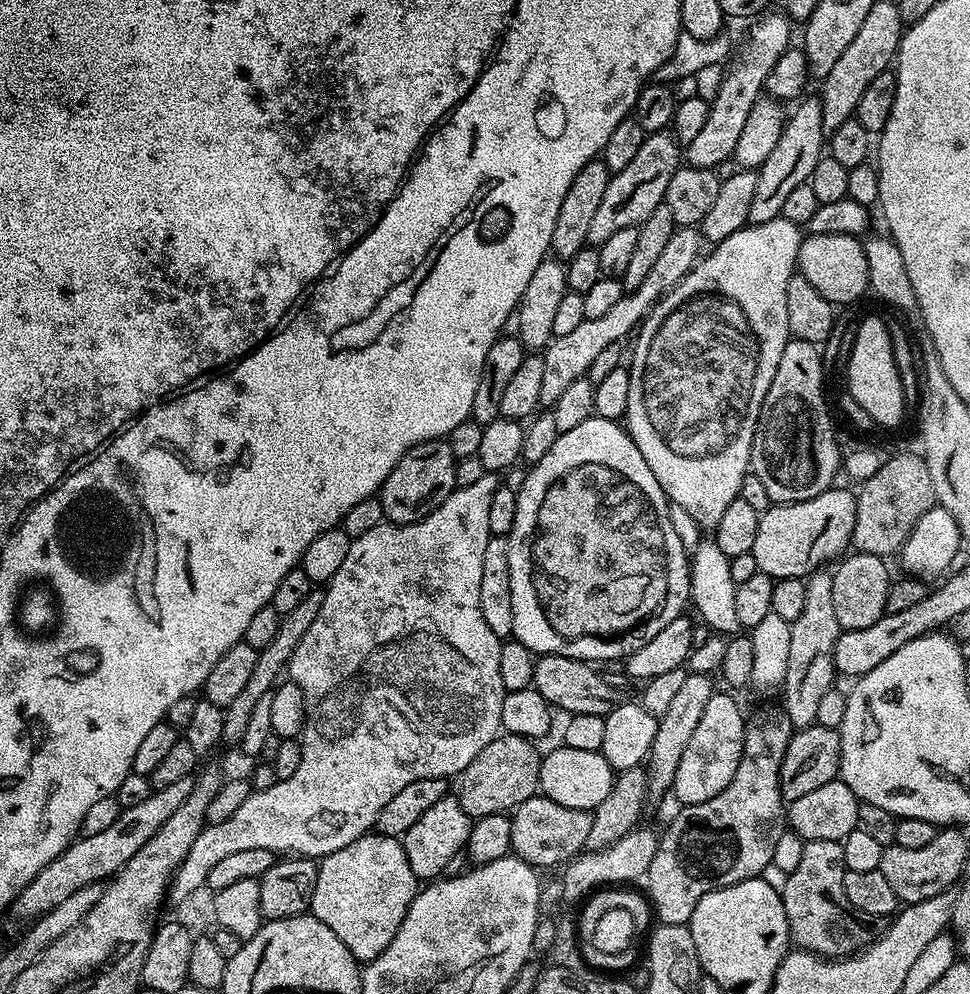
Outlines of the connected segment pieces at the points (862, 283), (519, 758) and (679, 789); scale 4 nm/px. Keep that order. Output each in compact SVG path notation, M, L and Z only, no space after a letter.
M812 232L805 235L800 242L796 266L799 275L804 276L806 282L810 282L810 286L814 286L814 290L818 290L818 294L822 294L822 298L826 298L833 306L852 304L863 292L869 291L868 267L863 243L857 237L847 236L845 232Z
M495 736L490 746L485 746L478 758L455 777L454 795L462 810L473 820L481 820L486 814L511 813L526 798L537 795L542 752L536 748L539 747L533 741L521 736Z
M713 691L710 702L706 702L706 711L702 718L698 718L698 727L695 728L686 750L682 750L682 758L678 762L678 770L674 774L674 782L670 789L671 795L676 795L677 805L697 804L714 798L714 794L722 794L726 786L730 786L730 778L734 778L734 770L738 770L738 762L742 758L742 742L744 741L745 713L740 713L736 700L727 691Z

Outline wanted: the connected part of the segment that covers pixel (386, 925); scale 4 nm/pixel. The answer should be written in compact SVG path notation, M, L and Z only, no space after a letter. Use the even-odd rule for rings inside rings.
M369 834L359 836L350 846L342 846L342 850L334 850L334 854L323 857L319 861L312 895L311 915L318 918L340 941L354 954L358 962L367 962L378 958L390 942L394 942L394 934L402 926L402 918L406 918L406 910L410 910L410 902L414 902L418 891L418 881L414 870L410 870L410 862L406 859L403 843L394 836Z

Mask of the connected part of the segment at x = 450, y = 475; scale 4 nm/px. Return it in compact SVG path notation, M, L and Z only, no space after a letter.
M447 439L427 440L414 446L400 459L398 466L394 466L394 470L390 470L386 482L380 487L378 498L384 507L385 517L393 524L413 524L426 519L457 488L456 462L457 458L451 452Z

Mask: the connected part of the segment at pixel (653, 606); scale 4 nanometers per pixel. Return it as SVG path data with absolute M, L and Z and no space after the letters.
M593 415L586 422L574 426L574 430L560 433L560 437L550 446L546 455L527 469L528 477L524 485L519 485L518 514L514 514L514 526L508 533L510 546L510 602L514 602L514 630L512 636L522 646L526 646L533 654L558 654L579 660L597 662L596 660L623 661L638 646L646 646L658 630L662 630L674 618L678 618L689 607L692 583L688 577L690 556L682 546L678 533L668 517L669 498L658 486L658 478L654 478L654 470L646 466L646 458L642 458L642 450L633 442L632 437L615 420L603 420Z

